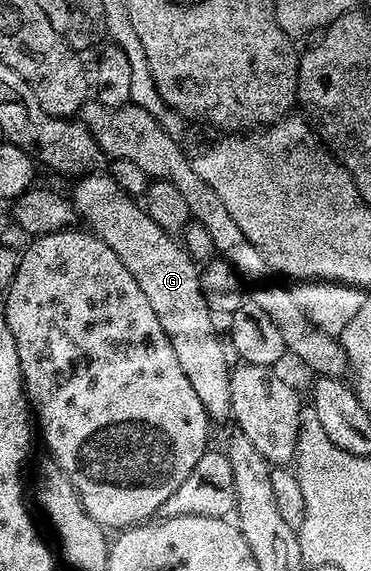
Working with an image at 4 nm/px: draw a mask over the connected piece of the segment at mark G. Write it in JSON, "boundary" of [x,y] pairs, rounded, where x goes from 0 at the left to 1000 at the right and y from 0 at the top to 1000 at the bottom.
{"boundary":[[[224,306],[199,320],[208,324],[197,329],[191,356],[205,377],[243,392],[232,394],[253,413],[288,424],[288,431],[321,445],[321,459],[332,459],[332,466],[353,473],[353,487],[375,494],[396,529],[407,529],[407,543],[418,543],[418,557],[429,557],[429,571],[439,571],[439,585],[450,585],[461,599],[461,613],[472,613],[482,641],[493,641],[504,669],[536,694],[566,737],[615,737],[623,729],[623,637],[606,632],[609,604],[601,595],[596,604],[585,590],[585,574],[574,569],[580,553],[550,525],[534,464],[480,422],[477,427],[466,422],[474,419],[458,408],[407,389],[388,363],[340,342],[299,306],[272,306]]]}

